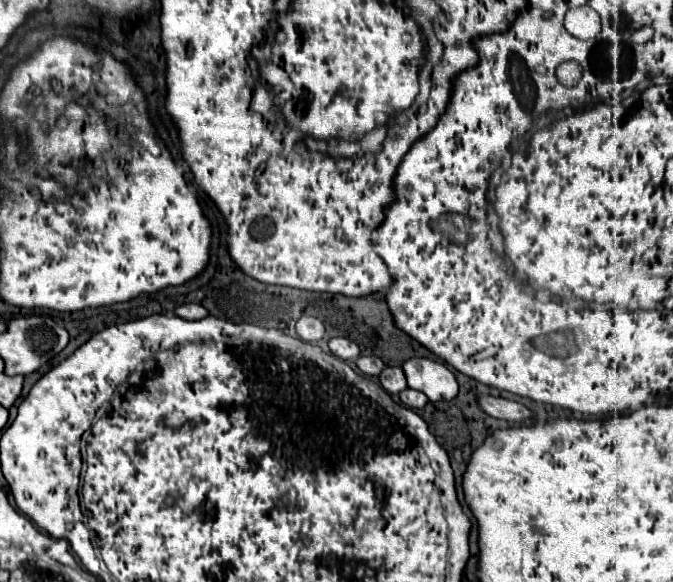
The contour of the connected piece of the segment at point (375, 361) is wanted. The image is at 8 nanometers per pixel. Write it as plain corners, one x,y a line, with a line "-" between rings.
360,356
360,358
356,360
356,366
358,366
360,372
366,374
366,376
378,376
380,370
384,368
384,362
382,362
380,358
376,358
376,356

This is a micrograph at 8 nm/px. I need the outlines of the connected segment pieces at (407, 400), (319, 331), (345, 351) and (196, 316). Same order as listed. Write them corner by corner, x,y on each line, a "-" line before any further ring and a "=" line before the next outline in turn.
406,388
406,390
402,390
398,396
400,396
402,404
406,404
408,408
422,408
422,406
428,402
428,398
426,398
422,392
418,392
418,390
412,390
412,388
=
302,316
296,322
296,334
304,342
318,342
324,336
324,324
314,316
=
332,338
328,342
328,348
334,356
338,356
340,360
356,360
360,356
360,348
356,342
348,340
348,338
=
182,304
182,306
178,306
174,310
174,314
180,316
180,318
184,318
184,320
200,320
200,318
206,316
204,308
200,308
198,304

